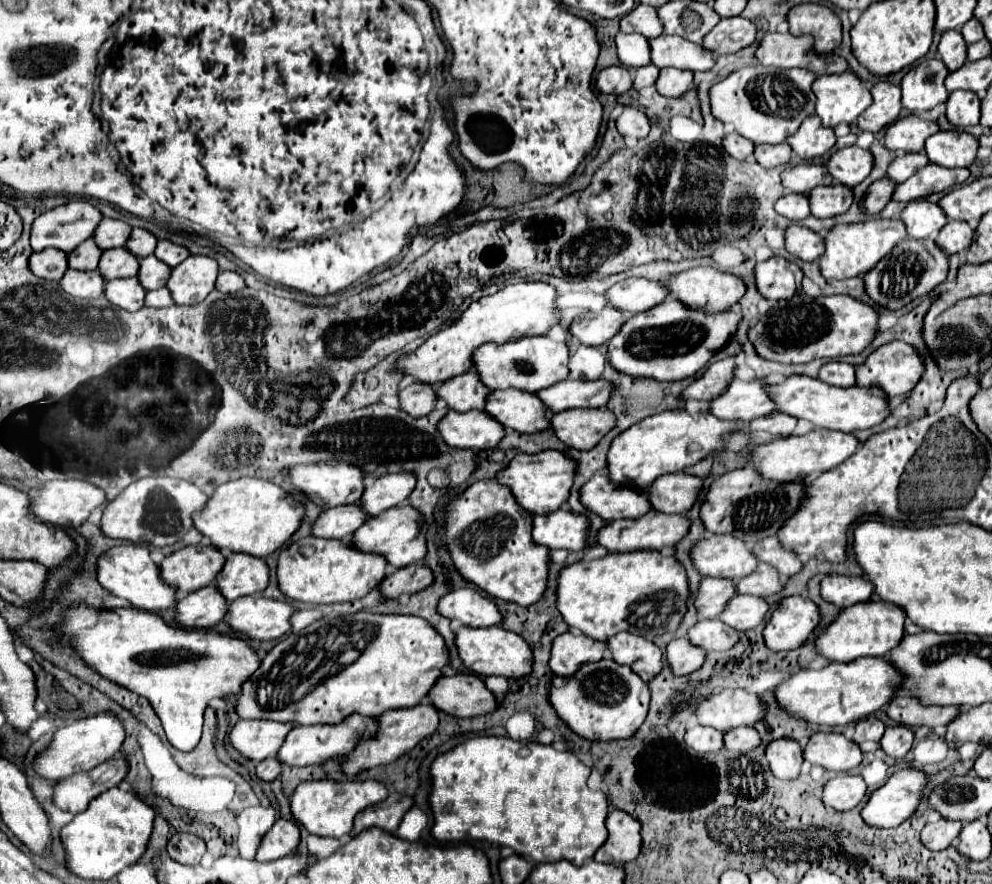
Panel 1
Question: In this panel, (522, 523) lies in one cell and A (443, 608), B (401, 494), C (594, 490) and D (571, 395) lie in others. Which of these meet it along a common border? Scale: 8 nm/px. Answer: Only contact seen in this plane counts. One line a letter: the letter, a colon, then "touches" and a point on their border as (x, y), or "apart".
A: touches (480, 591)
B: apart
C: apart
D: apart

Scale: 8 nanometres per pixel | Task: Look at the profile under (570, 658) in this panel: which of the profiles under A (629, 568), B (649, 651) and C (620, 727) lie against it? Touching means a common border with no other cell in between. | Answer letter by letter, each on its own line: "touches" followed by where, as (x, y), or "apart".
A: touches (587, 637)
B: touches (606, 648)
C: touches (580, 667)

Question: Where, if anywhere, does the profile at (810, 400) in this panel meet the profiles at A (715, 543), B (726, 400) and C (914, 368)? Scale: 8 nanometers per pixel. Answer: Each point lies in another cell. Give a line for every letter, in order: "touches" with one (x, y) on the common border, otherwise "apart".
A: apart
B: touches (768, 396)
C: touches (875, 387)

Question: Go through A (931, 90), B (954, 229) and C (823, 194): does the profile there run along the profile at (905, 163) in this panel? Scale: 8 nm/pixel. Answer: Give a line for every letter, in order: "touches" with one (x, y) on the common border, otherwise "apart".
A: apart
B: apart
C: apart

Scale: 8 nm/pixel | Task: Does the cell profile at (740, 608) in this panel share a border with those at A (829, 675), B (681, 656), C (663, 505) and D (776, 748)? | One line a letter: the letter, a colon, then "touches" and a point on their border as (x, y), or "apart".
A: apart
B: apart
C: apart
D: apart

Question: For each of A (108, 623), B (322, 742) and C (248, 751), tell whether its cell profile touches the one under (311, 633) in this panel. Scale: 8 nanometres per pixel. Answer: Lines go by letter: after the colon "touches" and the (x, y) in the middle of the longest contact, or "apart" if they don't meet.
A: touches (249, 676)
B: touches (336, 723)
C: touches (269, 719)

